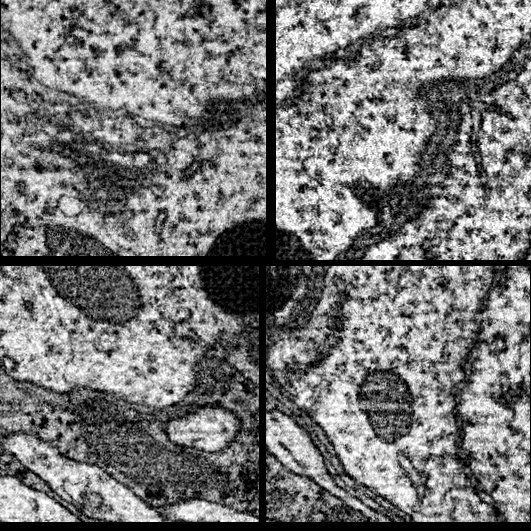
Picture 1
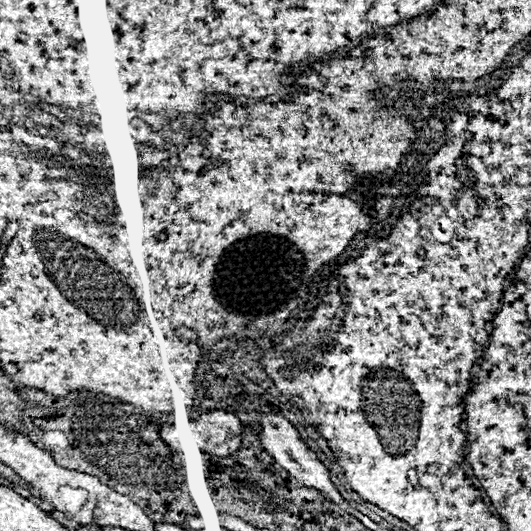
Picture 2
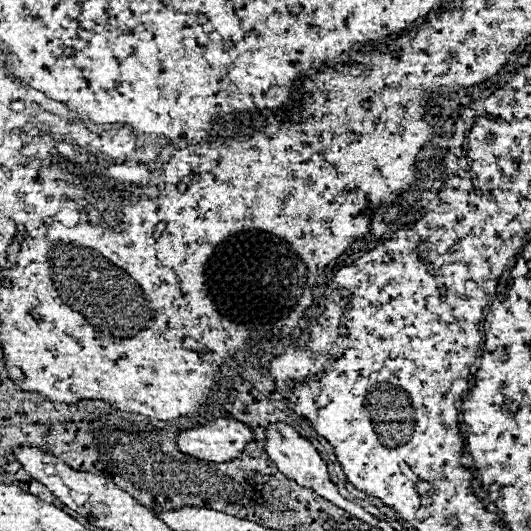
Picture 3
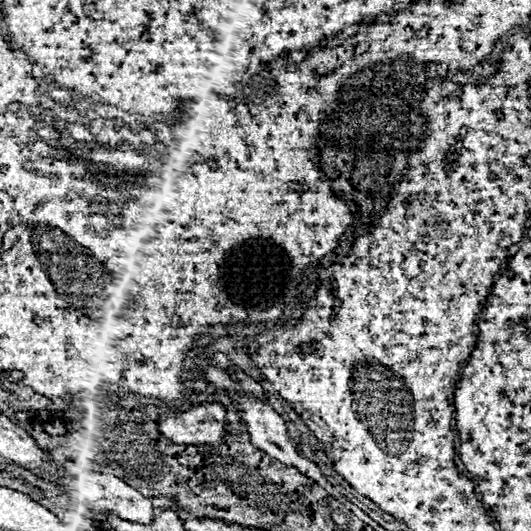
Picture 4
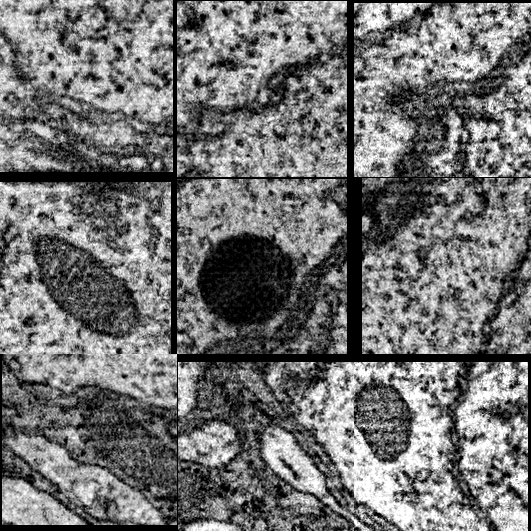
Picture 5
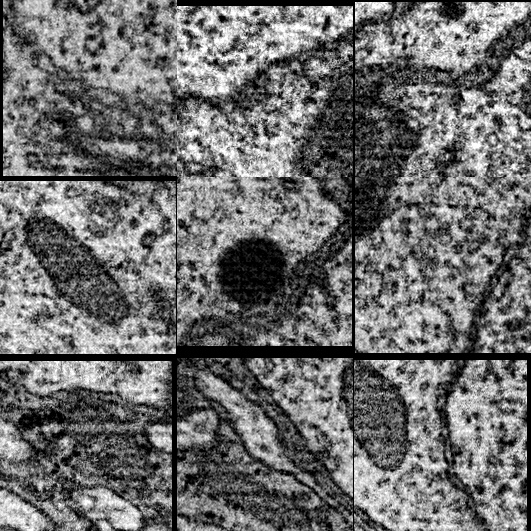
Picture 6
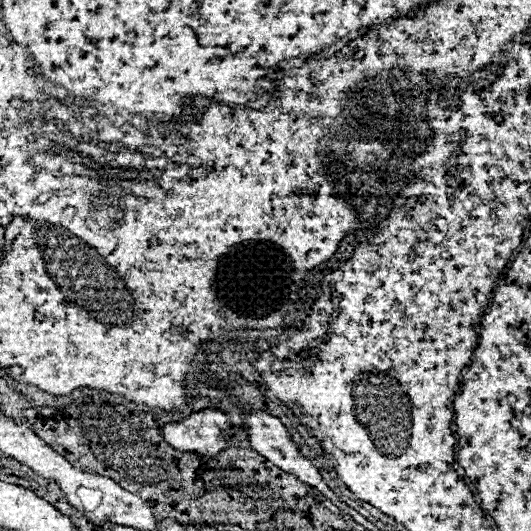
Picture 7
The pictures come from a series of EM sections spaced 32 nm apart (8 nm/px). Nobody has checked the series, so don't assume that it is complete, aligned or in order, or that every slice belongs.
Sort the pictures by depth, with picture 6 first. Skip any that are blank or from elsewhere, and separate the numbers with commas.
6, 4, 7, 2, 5, 1, 3

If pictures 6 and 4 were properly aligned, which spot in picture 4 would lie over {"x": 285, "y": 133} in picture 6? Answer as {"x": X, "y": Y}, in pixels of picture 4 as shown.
{"x": 288, "y": 123}

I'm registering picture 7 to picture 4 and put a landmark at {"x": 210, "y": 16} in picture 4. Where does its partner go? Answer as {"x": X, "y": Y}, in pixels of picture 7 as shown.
{"x": 211, "y": 11}

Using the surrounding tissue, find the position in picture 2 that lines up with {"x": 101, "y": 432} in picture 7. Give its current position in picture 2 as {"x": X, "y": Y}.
{"x": 92, "y": 432}

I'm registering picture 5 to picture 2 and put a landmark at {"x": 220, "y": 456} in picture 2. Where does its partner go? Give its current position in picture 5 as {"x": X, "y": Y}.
{"x": 210, "y": 465}

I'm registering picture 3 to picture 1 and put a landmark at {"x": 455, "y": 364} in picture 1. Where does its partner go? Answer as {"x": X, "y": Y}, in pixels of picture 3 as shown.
{"x": 457, "y": 374}

